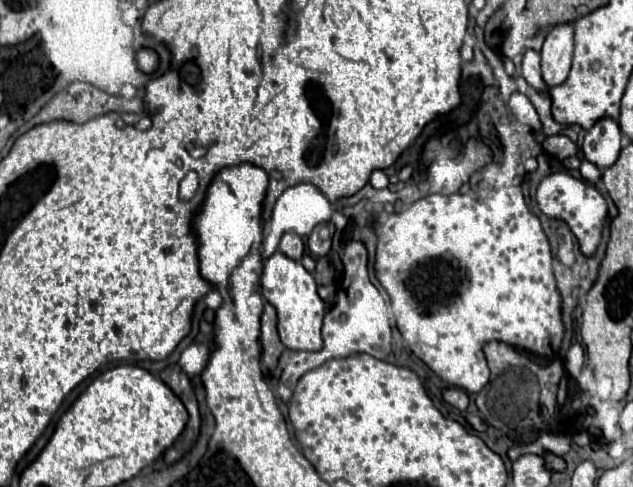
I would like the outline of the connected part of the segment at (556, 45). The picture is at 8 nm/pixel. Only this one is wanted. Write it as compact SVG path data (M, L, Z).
M558 24L554 26L542 44L542 78L548 86L558 86L568 78L574 48L574 26Z

